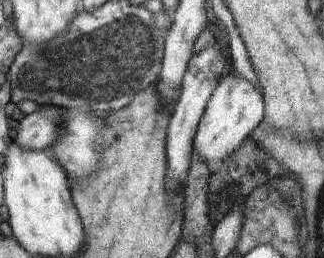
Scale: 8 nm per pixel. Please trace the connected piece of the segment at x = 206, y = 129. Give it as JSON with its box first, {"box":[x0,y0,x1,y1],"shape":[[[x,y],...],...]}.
{"box":[194,70,264,169],"shape":[[[229,70],[223,75],[224,79],[219,81],[213,94],[209,97],[204,110],[203,118],[198,124],[198,129],[194,138],[194,149],[197,154],[206,160],[206,164],[215,169],[225,157],[231,156],[241,143],[261,124],[264,117],[264,97],[251,85],[243,76]]]}

